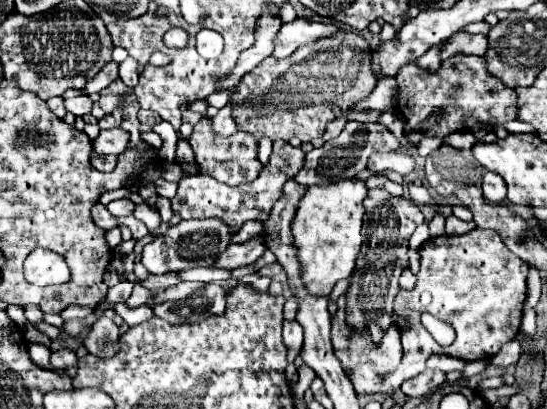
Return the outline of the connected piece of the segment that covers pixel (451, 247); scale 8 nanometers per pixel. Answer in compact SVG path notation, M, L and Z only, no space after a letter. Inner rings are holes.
M473 229L459 237L433 237L423 243L419 253L421 269L417 273L417 287L413 291L401 291L395 301L395 319L409 319L409 329L401 333L403 361L399 369L387 377L379 377L373 369L359 365L357 373L349 377L357 393L393 393L405 379L421 373L431 355L449 355L463 361L491 359L503 343L515 339L519 333L527 293L527 263L507 251L495 231ZM421 313L431 313L437 319L451 323L457 331L455 343L441 347L421 325Z

